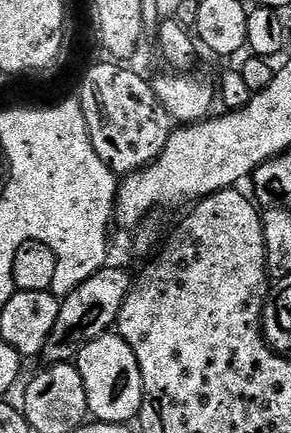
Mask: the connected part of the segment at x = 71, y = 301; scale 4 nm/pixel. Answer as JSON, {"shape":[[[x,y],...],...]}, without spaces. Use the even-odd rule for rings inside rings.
{"shape":[[[104,267],[94,273],[81,287],[77,287],[68,297],[62,298],[60,314],[49,332],[48,341],[43,347],[42,360],[47,363],[67,363],[78,358],[79,350],[93,339],[103,336],[118,322],[119,312],[129,295],[133,284],[132,274],[123,269]]]}

